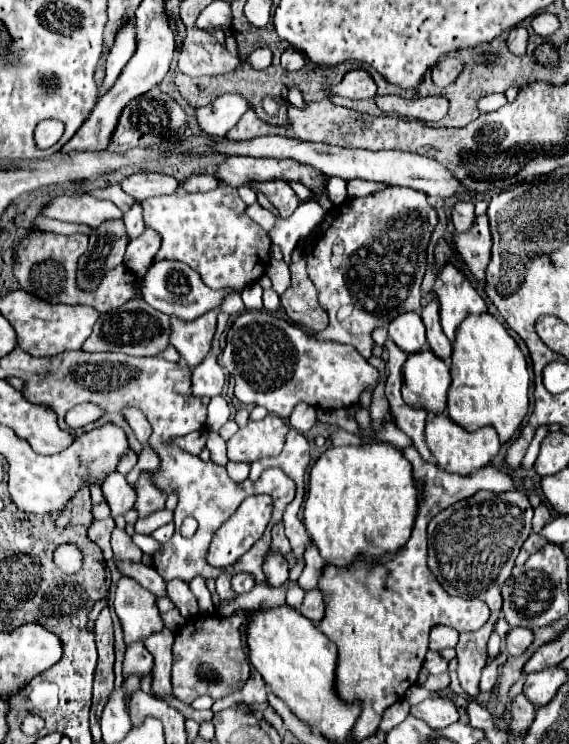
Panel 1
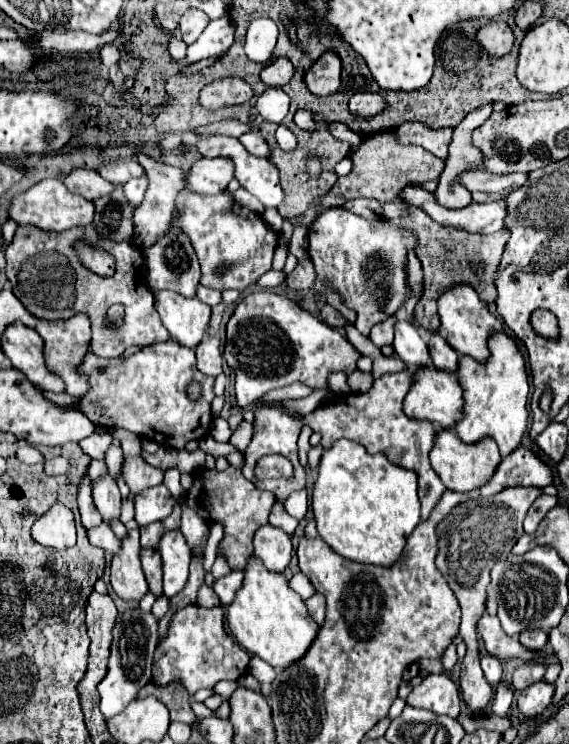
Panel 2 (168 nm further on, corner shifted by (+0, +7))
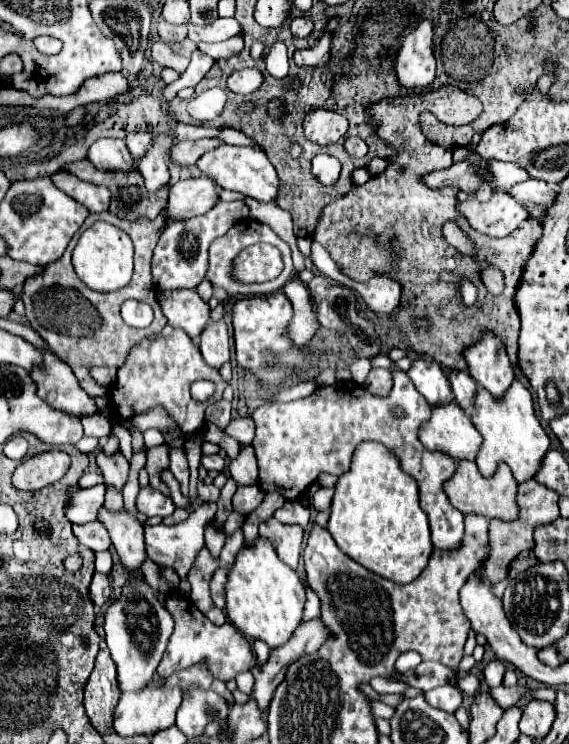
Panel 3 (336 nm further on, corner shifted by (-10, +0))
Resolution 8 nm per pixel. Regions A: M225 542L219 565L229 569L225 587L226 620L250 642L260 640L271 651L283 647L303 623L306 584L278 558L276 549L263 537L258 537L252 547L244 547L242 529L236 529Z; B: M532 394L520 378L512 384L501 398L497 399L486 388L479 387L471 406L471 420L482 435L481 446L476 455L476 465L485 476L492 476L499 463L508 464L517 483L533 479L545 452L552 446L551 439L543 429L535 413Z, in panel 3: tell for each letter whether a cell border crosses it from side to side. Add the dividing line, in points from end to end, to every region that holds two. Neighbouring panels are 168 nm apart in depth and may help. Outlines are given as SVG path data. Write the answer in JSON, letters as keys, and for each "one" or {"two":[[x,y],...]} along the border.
{"A":{"two":[[243,546],[235,556],[229,569]]},"B":"one"}

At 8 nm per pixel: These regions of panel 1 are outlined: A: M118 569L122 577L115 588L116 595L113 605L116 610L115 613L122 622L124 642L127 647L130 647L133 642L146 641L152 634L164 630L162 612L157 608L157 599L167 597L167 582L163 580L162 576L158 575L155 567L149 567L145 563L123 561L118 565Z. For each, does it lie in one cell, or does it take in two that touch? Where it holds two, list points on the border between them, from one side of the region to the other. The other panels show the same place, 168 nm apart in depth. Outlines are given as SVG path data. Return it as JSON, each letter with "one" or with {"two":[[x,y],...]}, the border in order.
{"A":{"two":[[122,576],[135,579],[157,598]]}}

